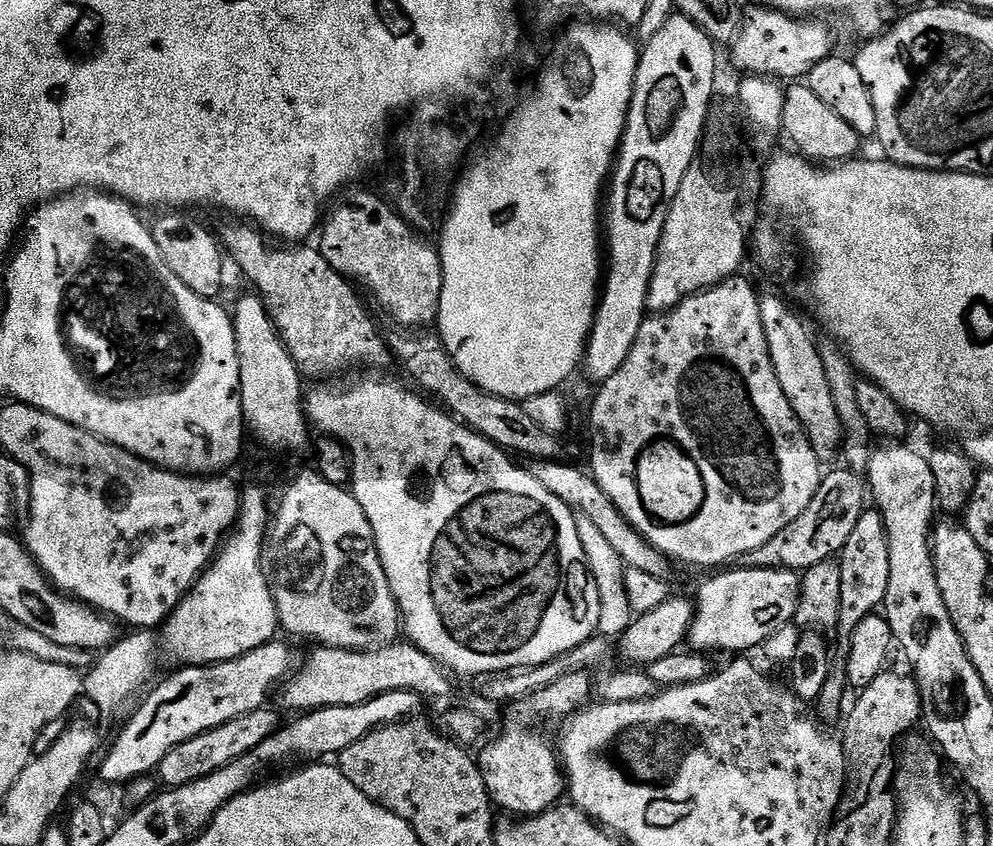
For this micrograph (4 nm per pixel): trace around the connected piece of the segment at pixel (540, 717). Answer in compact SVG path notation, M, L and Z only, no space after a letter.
M587 671L568 672L556 682L544 687L543 690L535 692L526 700L519 700L507 707L506 722L502 738L492 741L477 757L477 765L483 774L484 785L487 786L488 796L491 797L495 807L510 811L514 816L531 818L547 812L549 808L555 807L560 796L563 797L566 782L563 778L562 768L555 747L544 738L540 728L544 722L550 720L567 719L575 715L582 707L587 705L587 698L592 694L592 678Z

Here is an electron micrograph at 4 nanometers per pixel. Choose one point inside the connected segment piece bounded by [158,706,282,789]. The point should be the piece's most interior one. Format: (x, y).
(209, 751)

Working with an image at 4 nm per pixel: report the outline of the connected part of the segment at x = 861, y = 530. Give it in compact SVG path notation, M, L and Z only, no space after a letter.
M865 510L858 518L849 541L838 557L840 566L838 632L841 632L844 638L851 637L855 627L883 605L886 586L890 580L889 556L890 546L884 520L879 512Z

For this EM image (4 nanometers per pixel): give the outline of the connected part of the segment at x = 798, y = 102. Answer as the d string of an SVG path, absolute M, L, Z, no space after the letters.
M792 82L783 89L784 105L782 106L782 132L793 144L795 151L804 159L813 162L843 162L853 159L862 144L861 136L847 122L842 122L830 106L824 105L810 90L807 83Z

